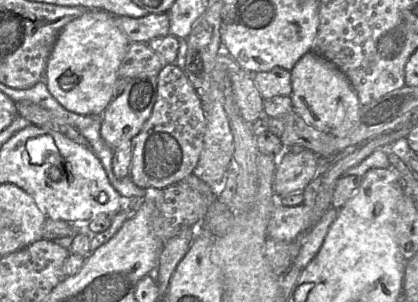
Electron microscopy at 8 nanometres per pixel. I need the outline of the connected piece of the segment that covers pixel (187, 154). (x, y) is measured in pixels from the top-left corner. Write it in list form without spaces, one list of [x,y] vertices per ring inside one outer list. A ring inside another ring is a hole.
[[[167,64],[157,75],[157,98],[151,116],[132,140],[130,179],[147,191],[159,191],[194,173],[200,158],[205,134],[202,99],[184,70]]]

